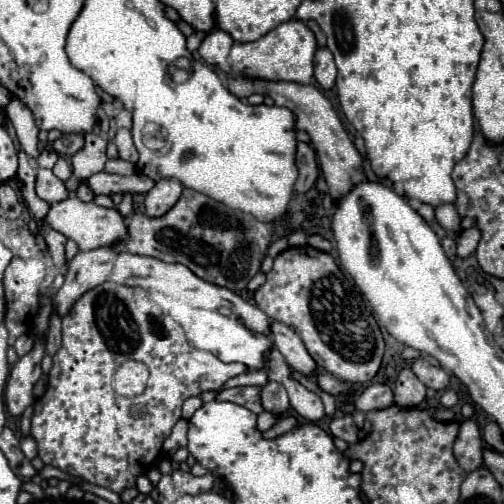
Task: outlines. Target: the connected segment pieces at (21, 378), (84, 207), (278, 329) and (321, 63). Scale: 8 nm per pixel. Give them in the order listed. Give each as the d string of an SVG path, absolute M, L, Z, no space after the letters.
M38 339L34 349L20 357L10 371L6 389L4 389L4 401L6 401L6 411L12 417L22 415L22 411L26 407L30 407L34 403L34 383L40 379L42 369L40 369L40 361L44 357L44 341Z
M70 195L64 201L52 203L48 215L44 217L44 223L50 229L60 231L68 239L74 239L82 251L92 251L92 249L98 249L98 247L108 247L108 245L116 243L118 239L122 239L126 235L124 217L116 209L106 209L106 207L96 205L96 203L84 203L76 195Z
M272 321L270 323L270 333L272 333L272 341L276 345L276 349L284 355L286 363L302 373L302 375L308 375L316 369L316 363L314 359L308 355L302 339L296 335L296 331L292 331L288 325L284 323L276 323Z
M318 49L314 59L314 79L322 89L332 89L336 83L336 65L328 49Z

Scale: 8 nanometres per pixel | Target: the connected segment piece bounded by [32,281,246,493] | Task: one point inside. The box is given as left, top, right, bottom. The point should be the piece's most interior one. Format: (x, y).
(81, 426)

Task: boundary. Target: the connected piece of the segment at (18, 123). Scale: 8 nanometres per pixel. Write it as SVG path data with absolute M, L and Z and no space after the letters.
M12 99L6 107L6 113L16 129L16 135L18 135L22 149L30 157L40 155L40 151L38 151L38 127L36 127L36 119L34 119L32 111L24 103L20 103L20 99Z

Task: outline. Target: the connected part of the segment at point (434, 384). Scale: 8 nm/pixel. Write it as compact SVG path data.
M416 359L414 365L412 365L412 371L414 371L414 375L416 375L426 387L432 387L432 389L436 389L436 391L446 389L446 385L448 385L448 381L450 381L450 375L448 375L442 367L430 365L426 359Z

